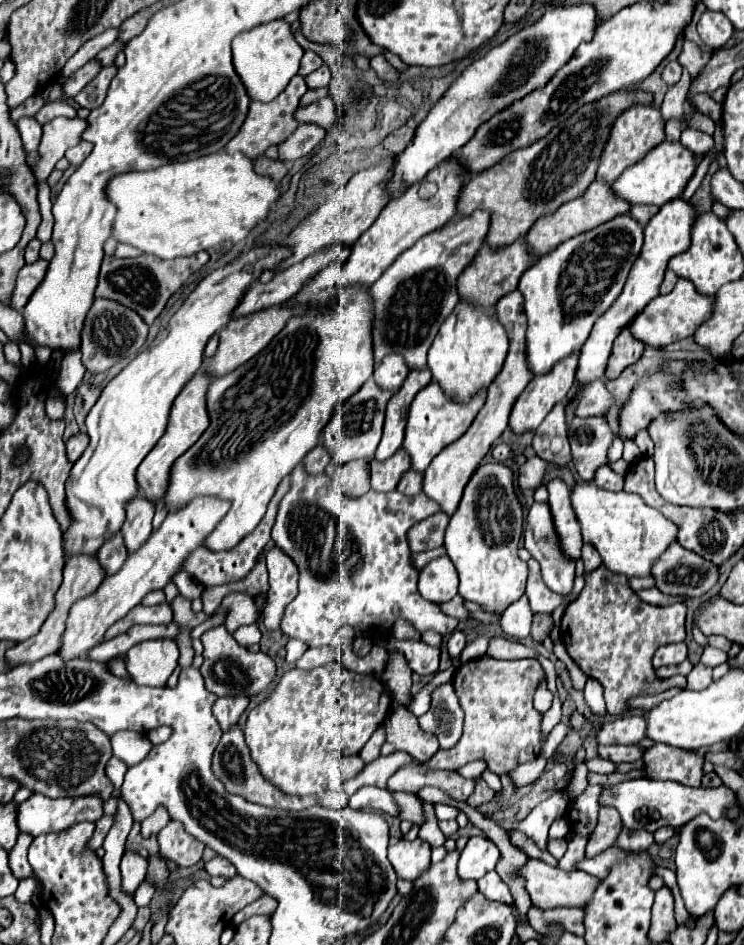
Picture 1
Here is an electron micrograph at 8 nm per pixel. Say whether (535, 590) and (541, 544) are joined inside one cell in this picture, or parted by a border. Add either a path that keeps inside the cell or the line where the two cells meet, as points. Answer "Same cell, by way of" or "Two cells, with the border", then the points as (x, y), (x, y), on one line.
Two cells, with the border (531, 557), (540, 563), (543, 583), (552, 592), (564, 596), (564, 603), (560, 604), (551, 614)

